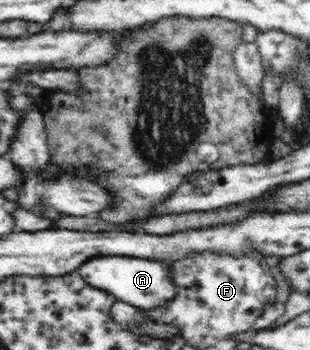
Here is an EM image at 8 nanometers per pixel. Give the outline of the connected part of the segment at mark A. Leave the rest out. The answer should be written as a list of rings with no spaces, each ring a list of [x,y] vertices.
[[[120,255],[94,256],[86,260],[77,271],[90,286],[108,292],[109,300],[121,300],[139,309],[160,308],[176,296],[176,285],[172,281],[170,267],[162,261]]]

